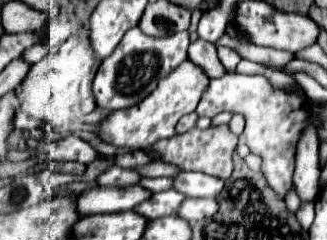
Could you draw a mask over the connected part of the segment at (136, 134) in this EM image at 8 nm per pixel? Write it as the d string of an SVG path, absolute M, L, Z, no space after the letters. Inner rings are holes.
M186 59L168 77L164 77L144 101L140 101L138 105L130 109L108 113L106 121L100 125L100 137L106 143L112 143L116 147L134 147L134 149L146 149L160 139L172 137L176 135L174 127L178 119L186 113L196 111L200 103L200 95L204 95L204 91L208 89L208 83L210 83L208 75L204 75L200 67L196 67L190 59Z

